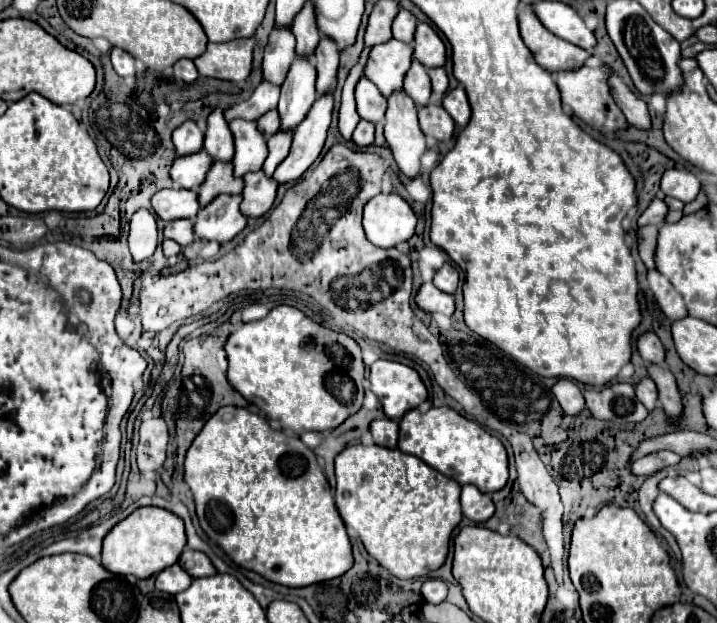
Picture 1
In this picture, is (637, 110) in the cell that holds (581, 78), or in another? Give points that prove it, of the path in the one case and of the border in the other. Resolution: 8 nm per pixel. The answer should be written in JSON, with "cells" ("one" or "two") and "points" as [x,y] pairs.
{"cells":"two","points":[[612,71],[608,77],[608,85],[616,105],[620,107],[629,124]]}

